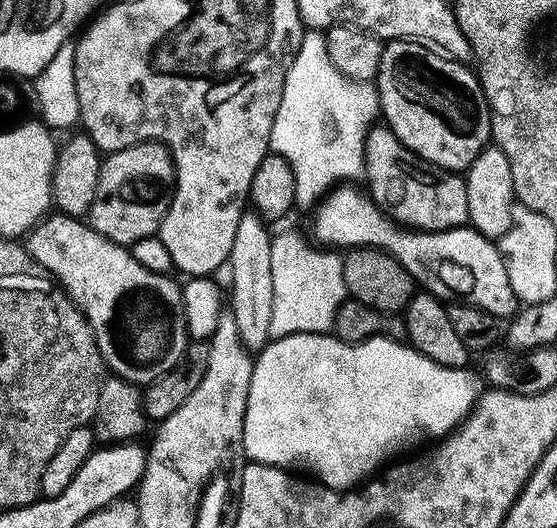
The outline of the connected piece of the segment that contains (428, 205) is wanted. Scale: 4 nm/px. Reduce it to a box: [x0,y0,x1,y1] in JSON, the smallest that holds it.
[363,124,469,230]

